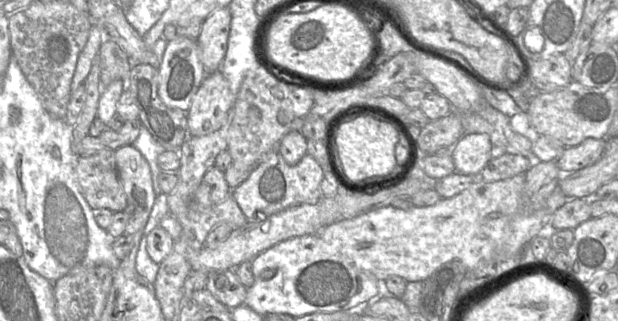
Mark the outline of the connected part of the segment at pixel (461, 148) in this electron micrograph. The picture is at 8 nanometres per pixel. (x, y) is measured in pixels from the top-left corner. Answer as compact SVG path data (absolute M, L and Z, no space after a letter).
M486 133L464 134L455 144L452 154L456 172L479 177L494 157L495 148Z

